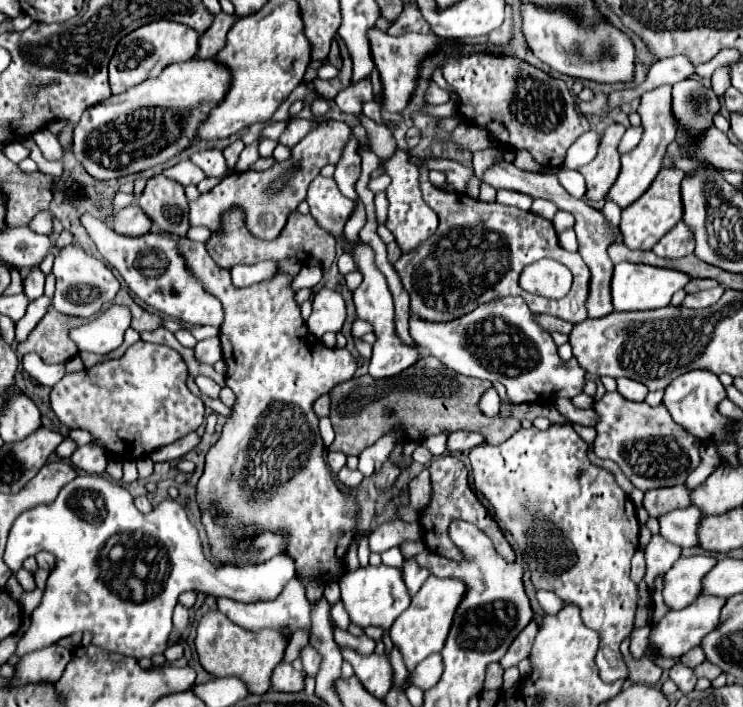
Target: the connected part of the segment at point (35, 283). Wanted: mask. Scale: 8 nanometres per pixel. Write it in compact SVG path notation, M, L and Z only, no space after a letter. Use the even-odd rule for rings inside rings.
M33 268L25 276L25 290L23 292L27 294L29 300L35 300L35 298L39 298L43 294L43 284L45 284L43 272L39 268Z

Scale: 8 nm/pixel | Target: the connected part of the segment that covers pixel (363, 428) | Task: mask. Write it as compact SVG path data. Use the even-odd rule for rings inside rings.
M435 356L419 358L411 368L403 370L391 378L371 378L369 374L351 378L347 384L333 388L331 400L331 422L335 430L335 440L329 450L341 450L347 456L359 456L365 448L373 446L381 432L393 432L395 426L401 428L407 440L425 440L441 432L469 430L485 436L487 444L501 444L519 430L517 418L485 416L479 410L479 400L489 390L491 384L485 380L473 380L449 370ZM475 382L477 382L477 408L475 408Z

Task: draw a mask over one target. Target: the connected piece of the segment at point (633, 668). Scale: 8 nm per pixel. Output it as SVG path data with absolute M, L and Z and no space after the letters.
M629 638L621 644L621 652L623 652L623 658L629 666L629 680L635 682L635 684L657 684L661 680L661 674L663 670L661 668L655 668L655 664L649 664L645 660L635 660L629 652Z

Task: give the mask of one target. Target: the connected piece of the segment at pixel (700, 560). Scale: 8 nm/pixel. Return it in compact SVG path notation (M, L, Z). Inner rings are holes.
M689 556L679 558L673 568L665 574L663 596L669 608L689 606L703 590L703 578L717 564L711 556Z

